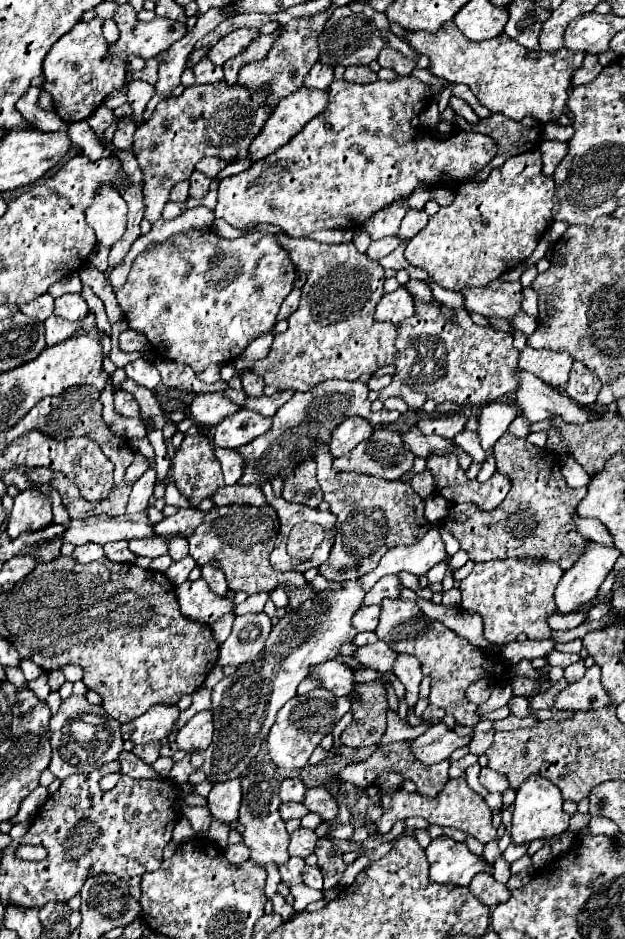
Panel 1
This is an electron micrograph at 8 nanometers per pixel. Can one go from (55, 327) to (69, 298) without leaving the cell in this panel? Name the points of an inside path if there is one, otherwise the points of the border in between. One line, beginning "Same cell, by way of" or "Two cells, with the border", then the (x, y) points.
Two cells, with the border (53, 314), (57, 315), (58, 317), (61, 317), (62, 319), (76, 322), (81, 321), (82, 319), (84, 319), (84, 317), (87, 317), (89, 313)

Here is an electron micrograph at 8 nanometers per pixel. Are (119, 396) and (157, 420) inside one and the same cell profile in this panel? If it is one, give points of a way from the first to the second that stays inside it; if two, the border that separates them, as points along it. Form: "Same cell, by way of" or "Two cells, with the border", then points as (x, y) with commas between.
Two cells, with the border (119, 390), (127, 391), (136, 398), (136, 401), (138, 401), (138, 403), (140, 404), (139, 417)

